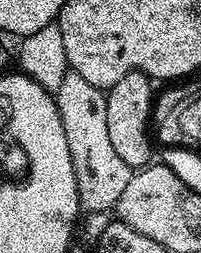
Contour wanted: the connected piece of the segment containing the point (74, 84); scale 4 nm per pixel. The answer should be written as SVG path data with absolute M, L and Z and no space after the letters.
M68 71L64 81L61 82L59 91L54 93L61 114L62 125L65 126L65 136L69 141L70 157L74 160L74 172L77 174L79 205L87 213L109 212L121 198L121 193L129 186L129 179L134 176L127 162L122 161L117 155L117 150L110 143L108 118L106 111L108 102L106 91L97 86L92 86L81 74Z

